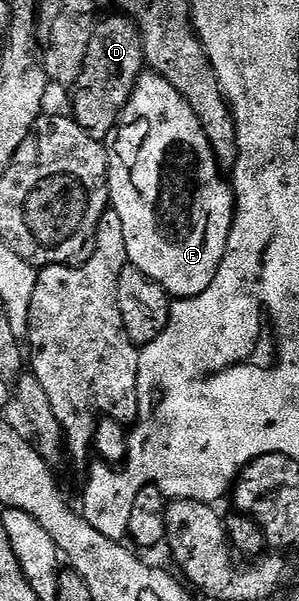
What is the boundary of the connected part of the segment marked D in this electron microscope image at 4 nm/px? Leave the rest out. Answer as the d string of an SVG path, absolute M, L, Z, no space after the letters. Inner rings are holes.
M119 17L108 18L105 22L104 19L97 21L94 32L90 36L90 48L86 48L86 58L82 64L82 70L76 80L76 85L70 90L70 94L72 94L70 117L76 121L78 128L82 128L82 132L101 140L107 139L112 129L115 128L120 113L126 108L126 104L134 92L137 80L146 70L144 40L140 37L140 29L131 18Z

